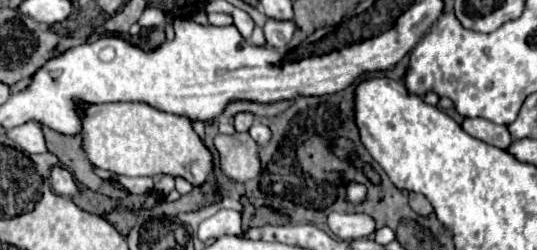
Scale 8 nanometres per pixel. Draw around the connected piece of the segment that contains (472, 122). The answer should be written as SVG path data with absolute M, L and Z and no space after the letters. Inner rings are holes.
M466 117L460 123L460 127L468 135L472 135L472 137L476 137L476 139L488 143L488 145L500 147L500 149L506 149L512 143L512 137L508 133L508 127L506 125L496 125L496 123L488 121L488 119L480 119L480 117L470 119L470 117Z

